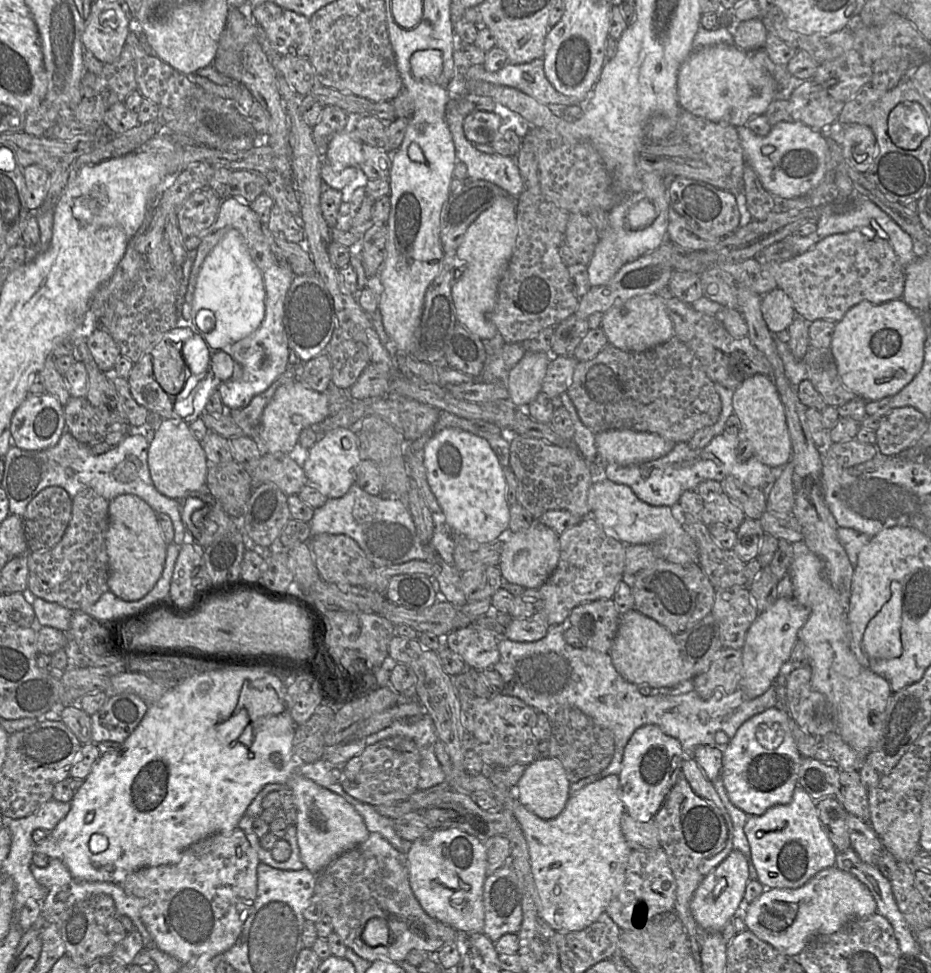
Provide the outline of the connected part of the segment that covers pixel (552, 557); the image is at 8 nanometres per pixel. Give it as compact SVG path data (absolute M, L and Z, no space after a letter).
M534 518L533 524L527 530L511 534L504 543L499 569L507 582L526 589L539 589L554 573L559 559L559 535Z

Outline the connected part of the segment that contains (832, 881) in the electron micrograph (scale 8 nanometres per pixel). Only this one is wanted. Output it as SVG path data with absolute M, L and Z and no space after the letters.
M834 865L819 871L801 887L765 889L756 900L746 904L743 920L747 929L758 938L785 955L795 957L814 937L834 933L854 919L876 913L876 909L876 902L867 886L854 875Z

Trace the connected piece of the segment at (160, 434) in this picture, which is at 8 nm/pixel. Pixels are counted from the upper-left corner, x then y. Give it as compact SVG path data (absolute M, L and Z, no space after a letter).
M175 419L162 420L150 443L148 465L155 488L168 498L182 500L206 486L209 462L189 423Z

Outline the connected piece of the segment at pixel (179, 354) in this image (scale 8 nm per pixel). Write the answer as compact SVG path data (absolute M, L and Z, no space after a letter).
M171 341L162 343L153 351L155 378L168 394L177 395L185 386L187 381L186 356L189 357L184 344L179 350Z

